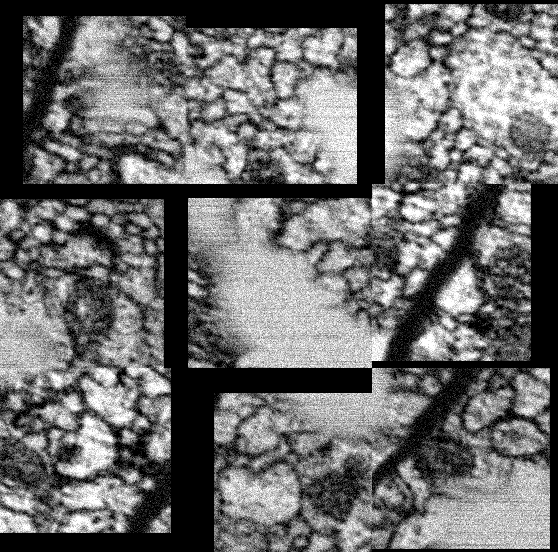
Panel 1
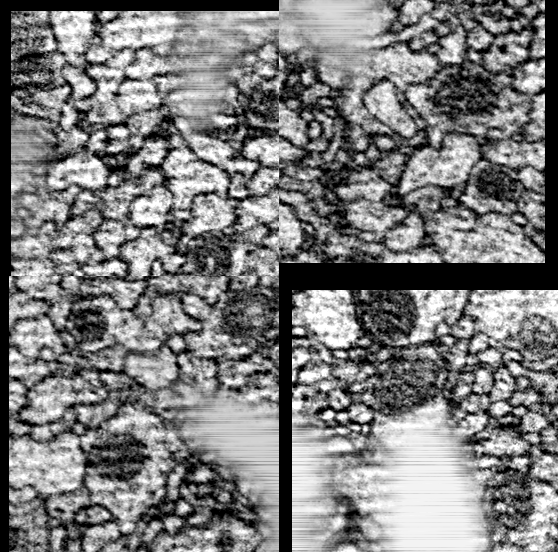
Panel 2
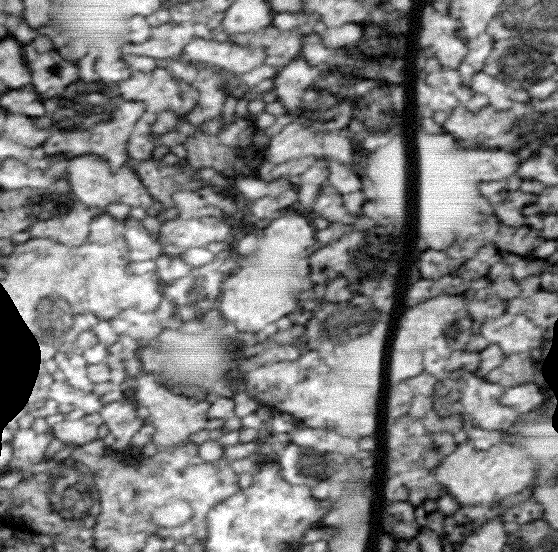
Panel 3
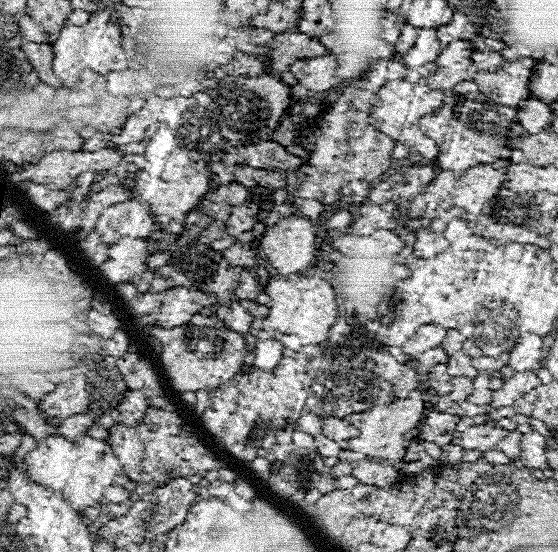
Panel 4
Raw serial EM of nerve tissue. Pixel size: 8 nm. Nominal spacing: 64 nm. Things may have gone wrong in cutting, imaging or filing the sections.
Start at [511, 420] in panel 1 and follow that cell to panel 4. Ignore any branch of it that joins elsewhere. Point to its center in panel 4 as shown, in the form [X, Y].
[534, 116]

